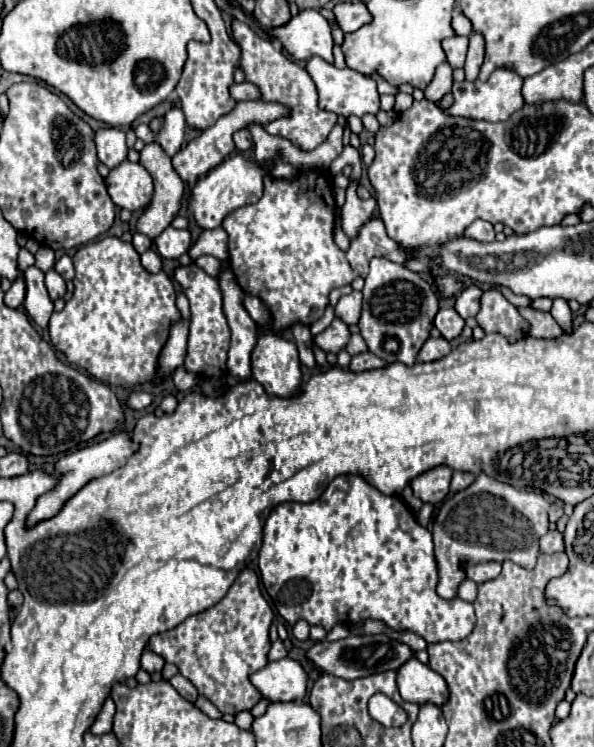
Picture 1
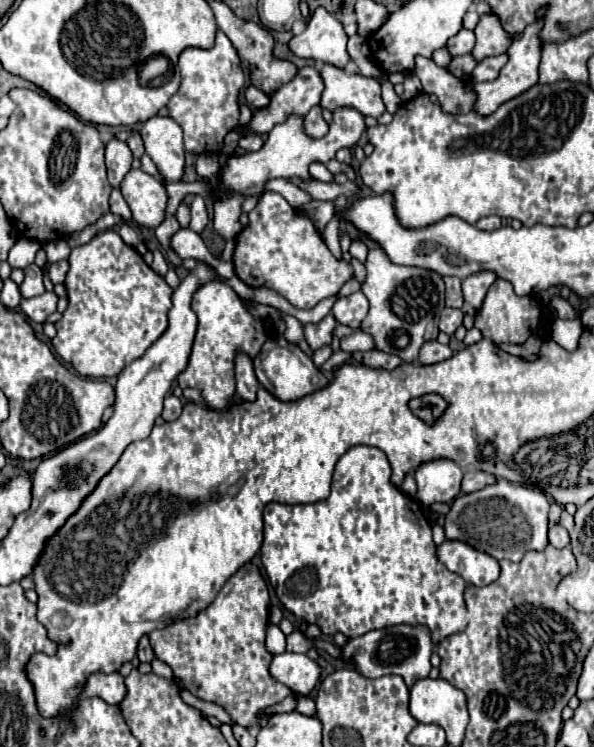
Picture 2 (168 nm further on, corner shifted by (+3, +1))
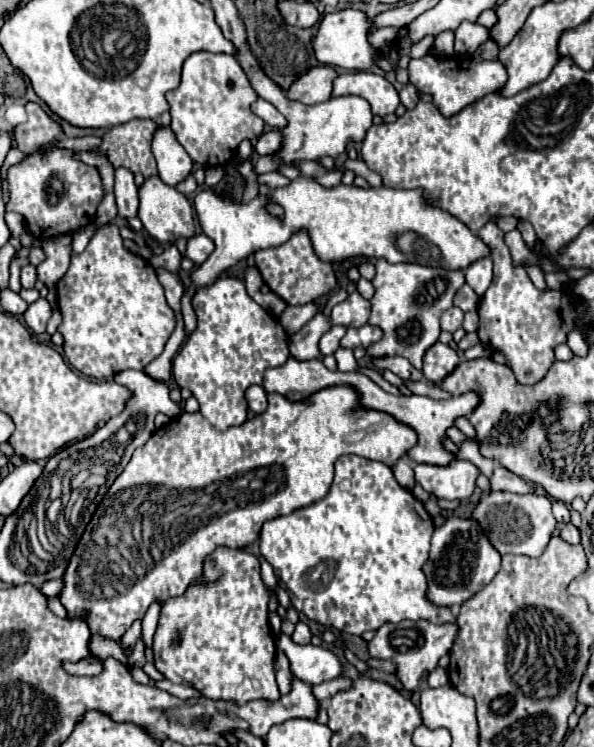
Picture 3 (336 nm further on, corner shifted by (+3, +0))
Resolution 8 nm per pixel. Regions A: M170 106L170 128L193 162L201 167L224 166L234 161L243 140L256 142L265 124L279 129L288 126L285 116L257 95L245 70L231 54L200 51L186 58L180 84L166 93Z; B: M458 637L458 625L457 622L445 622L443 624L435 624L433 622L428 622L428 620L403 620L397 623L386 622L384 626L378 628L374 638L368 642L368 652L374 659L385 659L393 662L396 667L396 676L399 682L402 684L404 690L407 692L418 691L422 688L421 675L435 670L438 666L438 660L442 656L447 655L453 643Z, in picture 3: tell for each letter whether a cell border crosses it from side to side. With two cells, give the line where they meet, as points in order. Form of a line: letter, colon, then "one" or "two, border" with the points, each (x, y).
A: two, border (260, 97), (250, 106), (250, 109), (266, 122)
B: one

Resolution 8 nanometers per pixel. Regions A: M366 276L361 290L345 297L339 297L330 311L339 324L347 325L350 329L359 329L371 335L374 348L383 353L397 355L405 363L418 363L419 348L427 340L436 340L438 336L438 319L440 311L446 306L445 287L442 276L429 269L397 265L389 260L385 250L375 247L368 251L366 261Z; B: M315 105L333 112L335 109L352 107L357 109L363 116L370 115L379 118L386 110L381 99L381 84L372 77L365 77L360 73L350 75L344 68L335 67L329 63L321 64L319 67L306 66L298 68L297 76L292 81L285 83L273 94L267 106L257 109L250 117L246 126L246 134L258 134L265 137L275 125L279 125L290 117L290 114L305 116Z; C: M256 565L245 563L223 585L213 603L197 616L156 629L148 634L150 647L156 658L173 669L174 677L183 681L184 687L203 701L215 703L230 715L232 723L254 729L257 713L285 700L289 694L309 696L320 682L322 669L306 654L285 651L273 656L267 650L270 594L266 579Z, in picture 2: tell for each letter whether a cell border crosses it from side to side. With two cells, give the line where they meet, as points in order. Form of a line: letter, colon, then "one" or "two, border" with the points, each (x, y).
A: two, border (360, 291), (364, 294), (368, 303), (368, 309), (360, 322), (360, 327)
B: two, border (319, 67), (319, 74), (323, 84), (319, 99), (320, 104)
C: two, border (273, 656), (268, 666), (268, 674), (284, 684), (292, 693)

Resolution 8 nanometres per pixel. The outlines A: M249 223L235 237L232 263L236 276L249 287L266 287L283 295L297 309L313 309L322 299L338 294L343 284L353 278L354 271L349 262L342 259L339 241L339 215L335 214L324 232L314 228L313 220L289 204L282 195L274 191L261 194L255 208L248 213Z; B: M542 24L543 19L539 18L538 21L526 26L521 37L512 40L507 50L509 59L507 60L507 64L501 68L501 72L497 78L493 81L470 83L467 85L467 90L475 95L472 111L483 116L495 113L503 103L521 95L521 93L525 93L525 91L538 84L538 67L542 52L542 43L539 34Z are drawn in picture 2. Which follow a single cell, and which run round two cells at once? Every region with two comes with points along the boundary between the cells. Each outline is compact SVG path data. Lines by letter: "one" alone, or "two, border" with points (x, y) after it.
A: two, border (321, 233), (326, 247), (334, 256), (341, 259)
B: one

